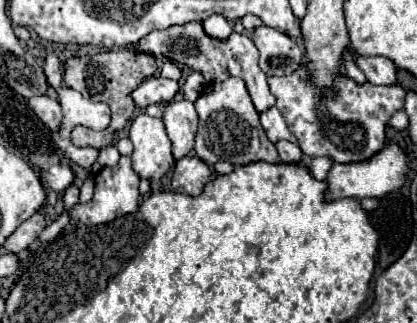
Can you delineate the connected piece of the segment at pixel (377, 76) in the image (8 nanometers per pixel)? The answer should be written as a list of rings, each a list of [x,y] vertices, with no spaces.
[[[357,56],[357,66],[371,84],[395,84],[397,68],[385,56]]]

